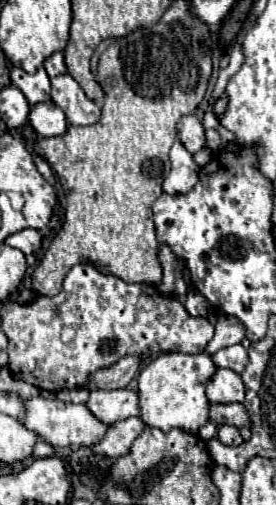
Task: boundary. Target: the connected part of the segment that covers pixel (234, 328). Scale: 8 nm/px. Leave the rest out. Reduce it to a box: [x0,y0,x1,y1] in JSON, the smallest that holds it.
[204,315,244,354]

